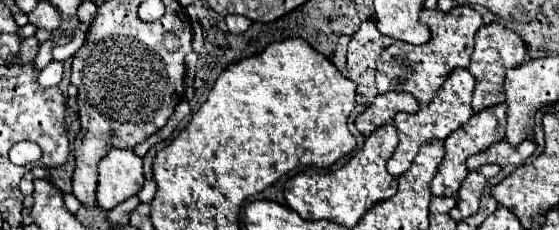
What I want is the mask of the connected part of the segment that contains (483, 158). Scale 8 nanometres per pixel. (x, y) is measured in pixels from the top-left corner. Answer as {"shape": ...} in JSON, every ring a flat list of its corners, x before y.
{"shape":[[502,140,498,144,492,144,484,152,478,152,478,154,470,156,466,166,468,166,468,170,474,170,474,168,484,166,484,164,498,164,498,166,514,164,514,166,520,166,534,152,536,152,536,142,534,140,524,140,520,146,512,146,506,140]]}

